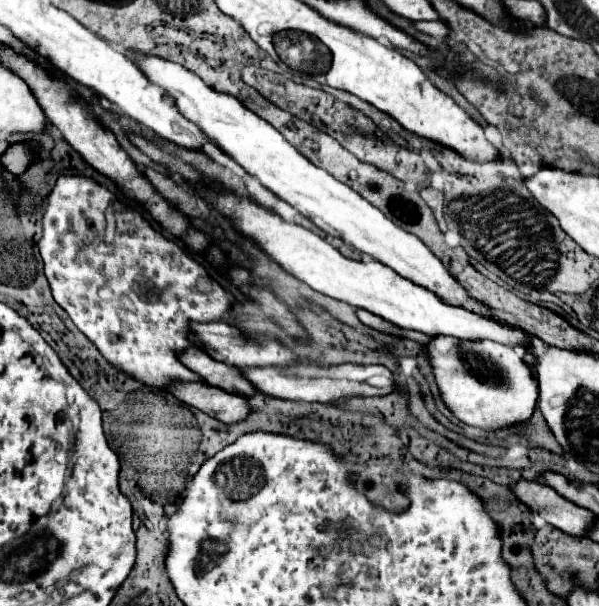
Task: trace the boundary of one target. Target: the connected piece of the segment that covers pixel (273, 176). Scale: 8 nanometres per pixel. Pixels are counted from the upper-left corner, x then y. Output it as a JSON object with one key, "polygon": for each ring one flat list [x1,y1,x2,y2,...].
{"polygon":[[134,53,132,59,136,61,136,65,140,65,140,69,144,69,144,73,148,73,148,79,152,79,152,83,160,85,166,93,170,93,176,99,180,113,184,113,188,121,200,125,200,129,204,129,210,137,214,137,218,145,224,149,224,153,228,153,240,167,244,167,246,173,254,175,264,187,268,187,274,195,290,203,304,217,314,221,322,231,342,239,344,243,352,243,362,253,394,269,400,277,410,279,412,283,432,291,446,305,462,307,480,317,488,317,498,325,518,327,498,317,484,303,476,301,416,235,394,225,380,209,376,209,366,199,362,199,354,189,340,183,324,169,312,165,294,145,290,145,282,137,280,131,276,131,270,123,260,119,250,109,246,109,236,97,216,93,200,77,196,77,188,69,172,61,164,61,160,57,148,57,142,53]]}

